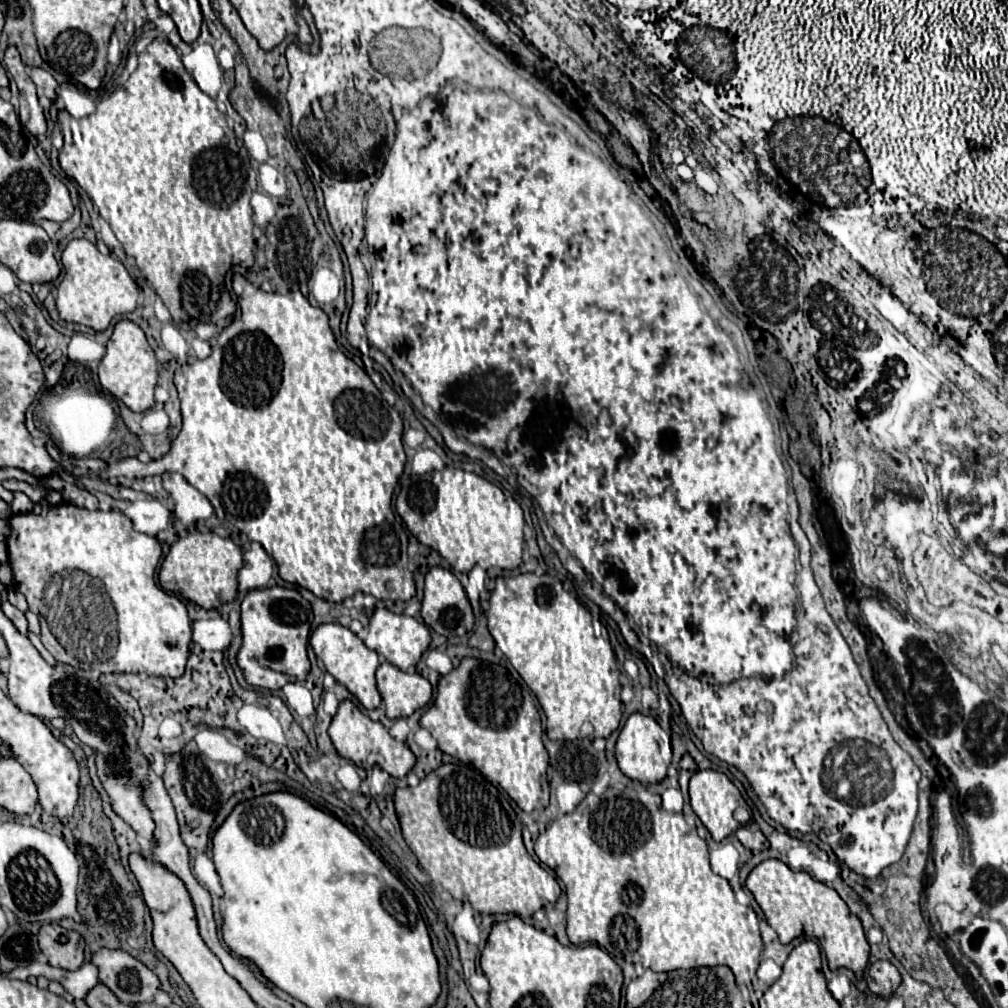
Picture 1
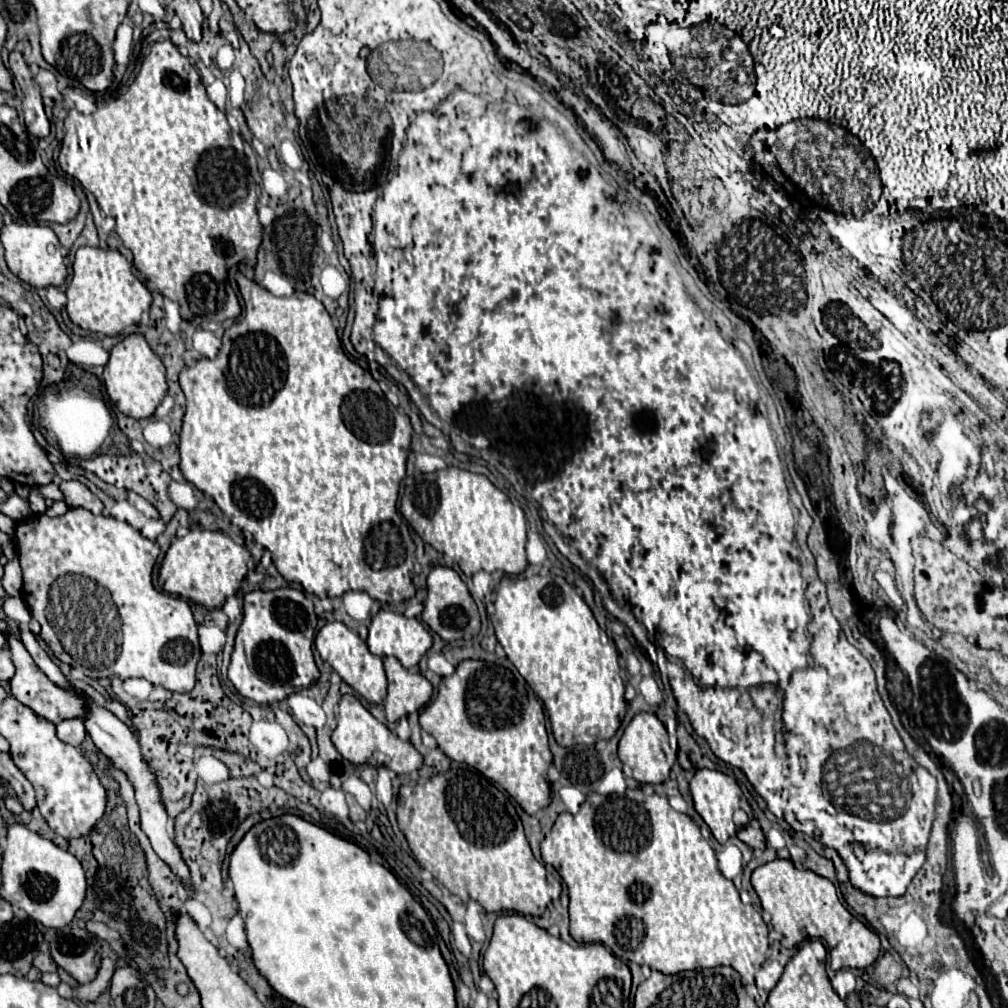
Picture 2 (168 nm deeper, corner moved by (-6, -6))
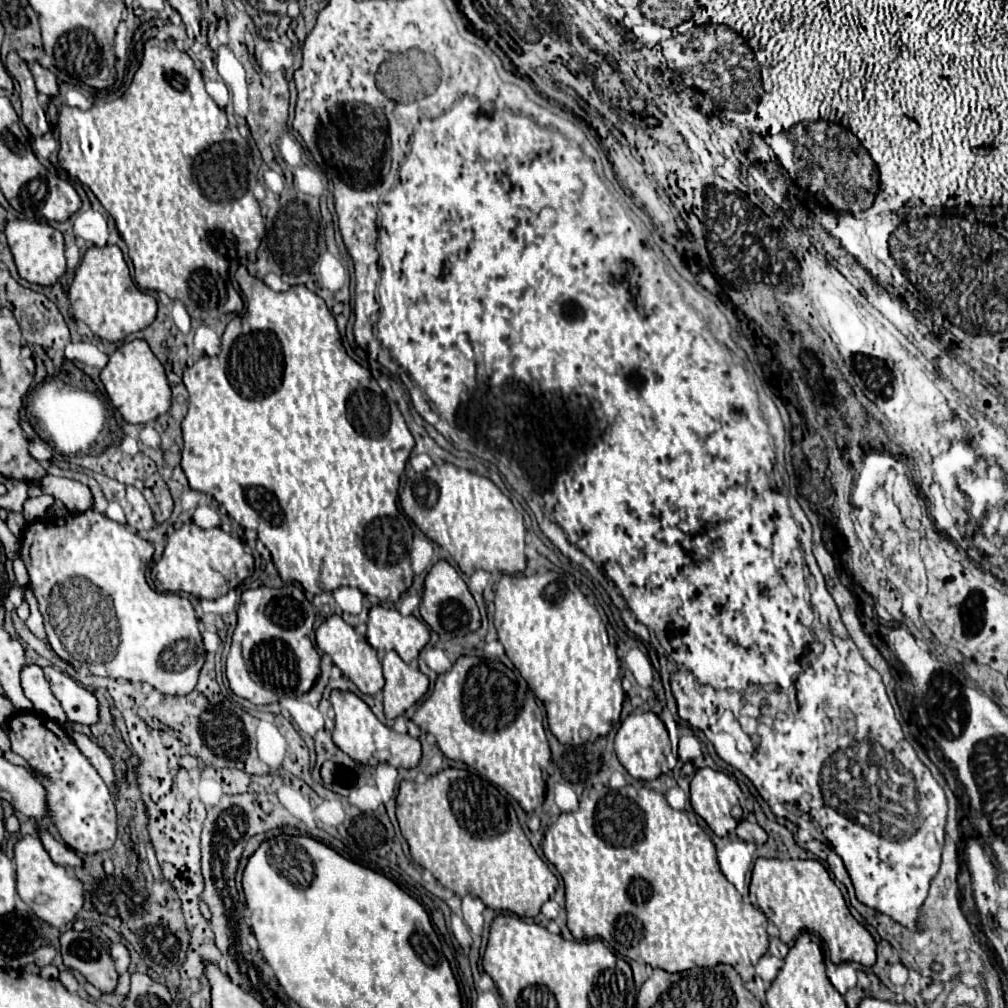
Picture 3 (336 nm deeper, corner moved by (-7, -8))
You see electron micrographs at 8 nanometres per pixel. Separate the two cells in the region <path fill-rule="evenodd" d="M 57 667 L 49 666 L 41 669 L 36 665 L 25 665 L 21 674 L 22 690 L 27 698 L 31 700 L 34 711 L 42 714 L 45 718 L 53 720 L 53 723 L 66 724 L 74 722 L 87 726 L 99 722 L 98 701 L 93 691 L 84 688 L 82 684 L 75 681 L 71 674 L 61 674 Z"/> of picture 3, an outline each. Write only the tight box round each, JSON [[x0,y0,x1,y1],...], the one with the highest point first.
[[21,664,68,725],[43,666,99,726]]

